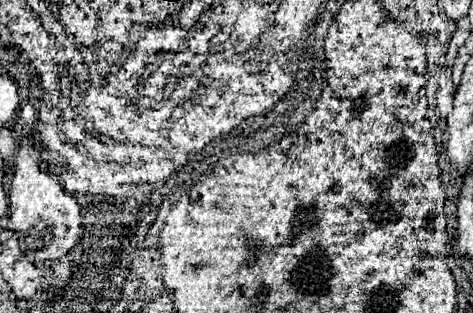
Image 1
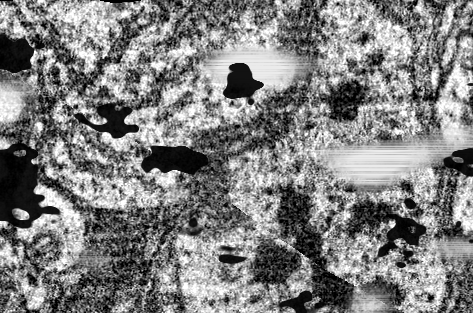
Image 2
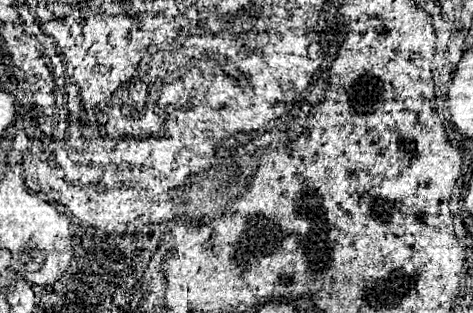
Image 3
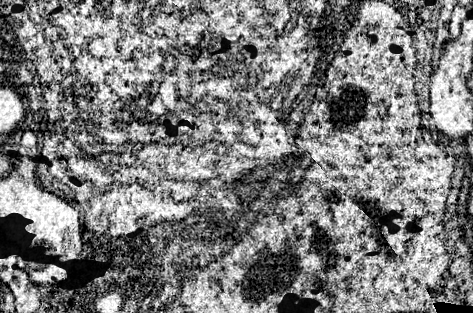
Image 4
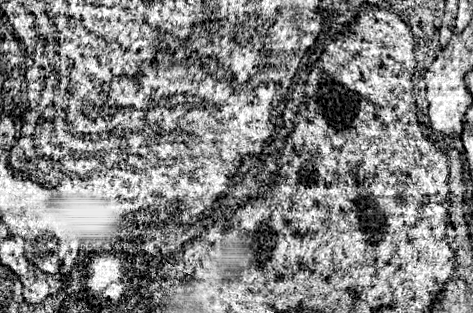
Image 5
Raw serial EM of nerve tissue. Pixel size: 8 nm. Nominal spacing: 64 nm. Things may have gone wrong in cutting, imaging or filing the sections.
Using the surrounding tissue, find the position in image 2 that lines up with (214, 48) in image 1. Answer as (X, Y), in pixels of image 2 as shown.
(196, 37)

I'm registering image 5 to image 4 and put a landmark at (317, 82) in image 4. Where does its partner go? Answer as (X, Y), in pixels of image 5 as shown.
(305, 74)

